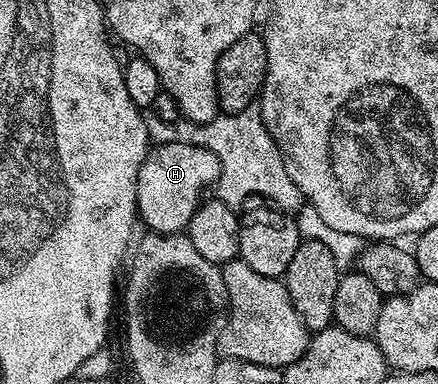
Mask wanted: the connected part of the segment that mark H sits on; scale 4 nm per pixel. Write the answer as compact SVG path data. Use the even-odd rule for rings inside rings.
M177 140L172 143L159 144L151 147L147 158L143 160L138 172L136 183L136 207L139 219L149 227L148 230L157 235L177 235L187 229L188 222L196 209L199 208L202 190L211 187L221 174L221 163L213 151L197 146L194 142L186 143Z

